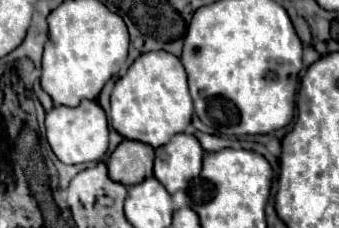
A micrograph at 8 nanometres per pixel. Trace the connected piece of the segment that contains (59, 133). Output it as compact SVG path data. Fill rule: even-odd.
M82 101L78 107L54 107L45 116L46 139L54 155L66 163L90 163L98 161L108 151L108 121L104 109L96 101Z

